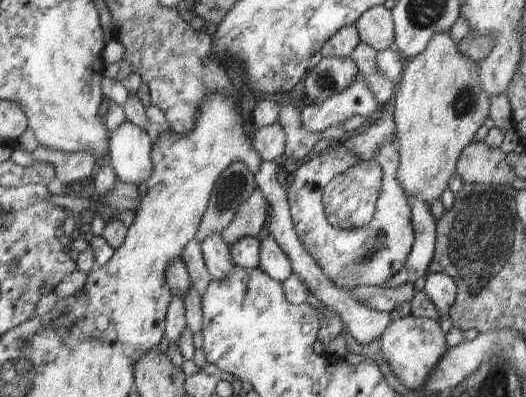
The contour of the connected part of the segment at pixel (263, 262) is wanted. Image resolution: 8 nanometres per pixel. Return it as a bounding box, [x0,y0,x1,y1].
[259,234,293,283]

